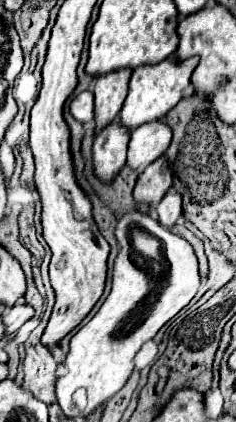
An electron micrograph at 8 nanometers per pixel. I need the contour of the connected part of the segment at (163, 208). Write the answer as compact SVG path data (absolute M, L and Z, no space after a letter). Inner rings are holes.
M169 189L161 199L161 203L155 207L155 211L157 211L157 221L163 227L173 227L181 215L181 195Z

